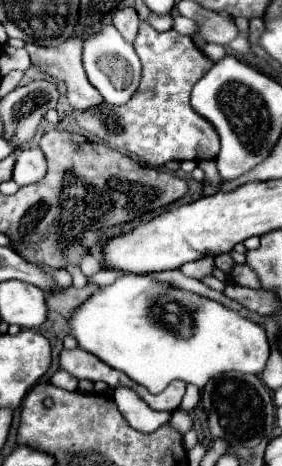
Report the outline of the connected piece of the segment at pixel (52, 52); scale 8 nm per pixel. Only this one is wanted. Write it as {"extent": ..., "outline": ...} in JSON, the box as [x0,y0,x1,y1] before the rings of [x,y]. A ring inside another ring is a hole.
{"extent":[25,40,103,112],"outline":[[[67,40],[57,48],[43,48],[35,44],[25,44],[25,50],[31,56],[31,62],[45,70],[49,76],[59,78],[67,84],[69,104],[77,112],[95,108],[103,104],[103,96],[89,84],[87,74],[81,64],[81,40]]]}

